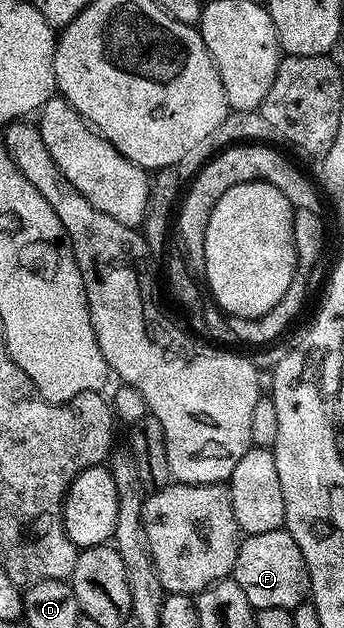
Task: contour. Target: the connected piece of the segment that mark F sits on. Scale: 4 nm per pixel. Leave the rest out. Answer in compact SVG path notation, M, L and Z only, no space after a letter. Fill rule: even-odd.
M285 528L245 535L239 541L232 580L244 588L248 604L255 611L264 608L293 608L307 601L310 593L310 569L304 556Z

